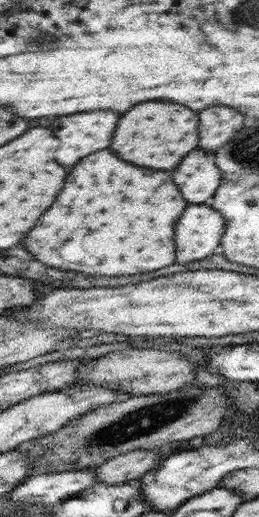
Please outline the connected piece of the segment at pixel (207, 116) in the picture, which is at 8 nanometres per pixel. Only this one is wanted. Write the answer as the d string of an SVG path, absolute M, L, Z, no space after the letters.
M211 106L211 108L205 108L201 114L199 114L199 146L205 150L205 152L211 152L211 156L214 152L228 140L236 135L236 132L243 127L243 114L227 108L227 106Z

